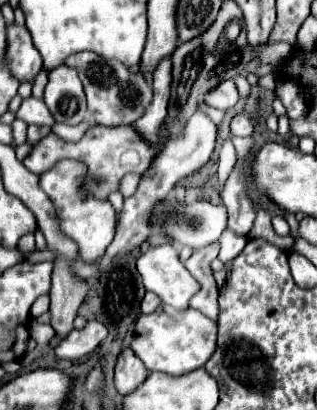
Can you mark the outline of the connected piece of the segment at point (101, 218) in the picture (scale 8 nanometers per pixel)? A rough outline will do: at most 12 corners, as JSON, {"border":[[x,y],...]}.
{"border":[[84,165],[40,175],[60,231],[84,261],[104,255],[116,211],[84,191]]}

